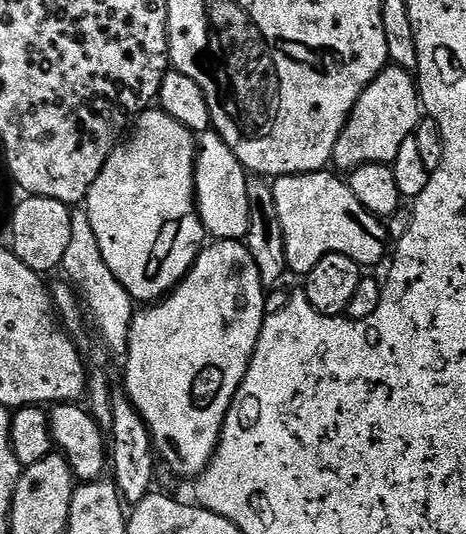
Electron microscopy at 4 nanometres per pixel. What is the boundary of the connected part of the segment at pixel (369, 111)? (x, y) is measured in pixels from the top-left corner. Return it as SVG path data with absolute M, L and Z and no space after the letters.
M394 65L384 67L382 73L363 90L357 105L351 110L335 146L334 166L339 166L340 172L350 173L366 163L394 164L401 145L414 136L420 118L421 100L416 76Z

